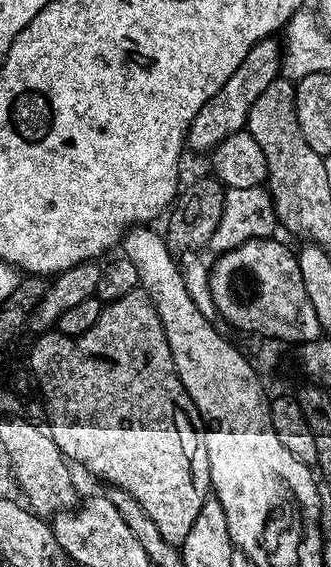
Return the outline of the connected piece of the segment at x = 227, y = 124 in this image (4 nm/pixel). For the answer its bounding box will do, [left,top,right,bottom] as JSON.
[185,39,280,154]

